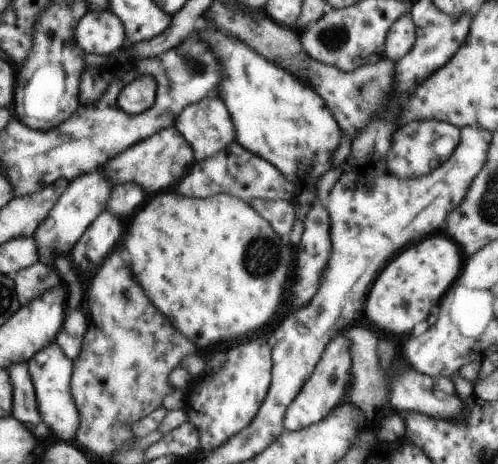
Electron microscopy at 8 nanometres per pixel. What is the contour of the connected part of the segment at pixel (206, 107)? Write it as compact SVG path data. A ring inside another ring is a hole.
M211 98L184 108L176 118L178 132L194 150L196 160L206 160L234 142L234 126L222 100Z

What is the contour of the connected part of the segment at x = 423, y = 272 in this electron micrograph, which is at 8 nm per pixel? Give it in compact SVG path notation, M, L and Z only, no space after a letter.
M430 236L412 244L396 256L376 278L366 300L366 318L380 330L390 334L410 335L410 330L428 318L430 308L446 294L462 270L462 256L458 246L446 236Z

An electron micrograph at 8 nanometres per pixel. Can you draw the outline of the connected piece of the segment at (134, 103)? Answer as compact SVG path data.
M142 75L130 82L123 91L120 92L120 98L117 98L118 106L128 112L128 114L140 114L148 110L154 104L157 93L157 82L152 75Z

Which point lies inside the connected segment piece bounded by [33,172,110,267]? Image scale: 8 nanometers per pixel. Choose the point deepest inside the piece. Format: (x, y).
(86, 197)

